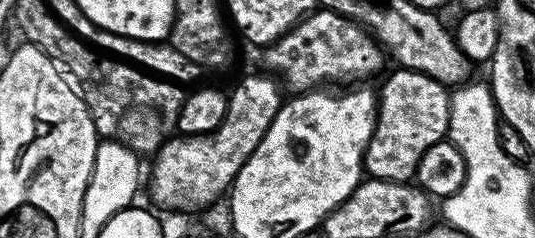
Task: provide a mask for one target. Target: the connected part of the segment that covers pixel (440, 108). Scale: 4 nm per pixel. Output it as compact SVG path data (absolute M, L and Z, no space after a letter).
M395 69L377 103L375 131L367 143L365 171L370 178L407 183L416 178L416 168L435 143L444 142L451 116L451 95L444 84L420 71Z

